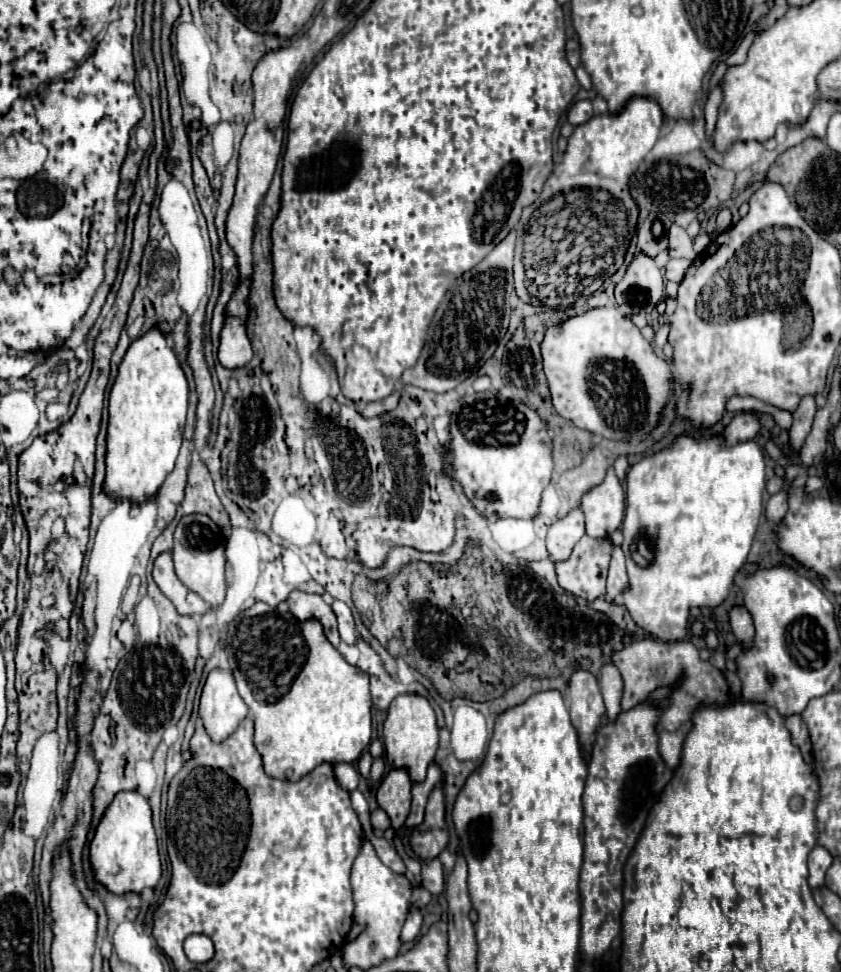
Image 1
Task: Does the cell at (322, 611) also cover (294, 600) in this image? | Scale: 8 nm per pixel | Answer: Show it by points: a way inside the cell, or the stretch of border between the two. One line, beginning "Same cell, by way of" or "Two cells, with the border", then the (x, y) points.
Same cell, by way of (308, 605)

